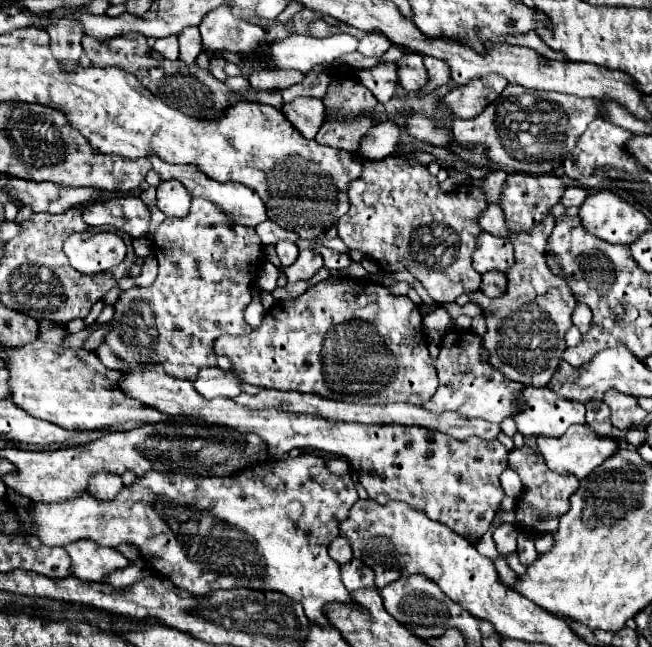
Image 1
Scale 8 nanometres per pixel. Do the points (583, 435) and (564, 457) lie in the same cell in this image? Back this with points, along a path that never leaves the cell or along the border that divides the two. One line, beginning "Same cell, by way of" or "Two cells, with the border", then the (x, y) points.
Same cell, by way of (576, 446)

